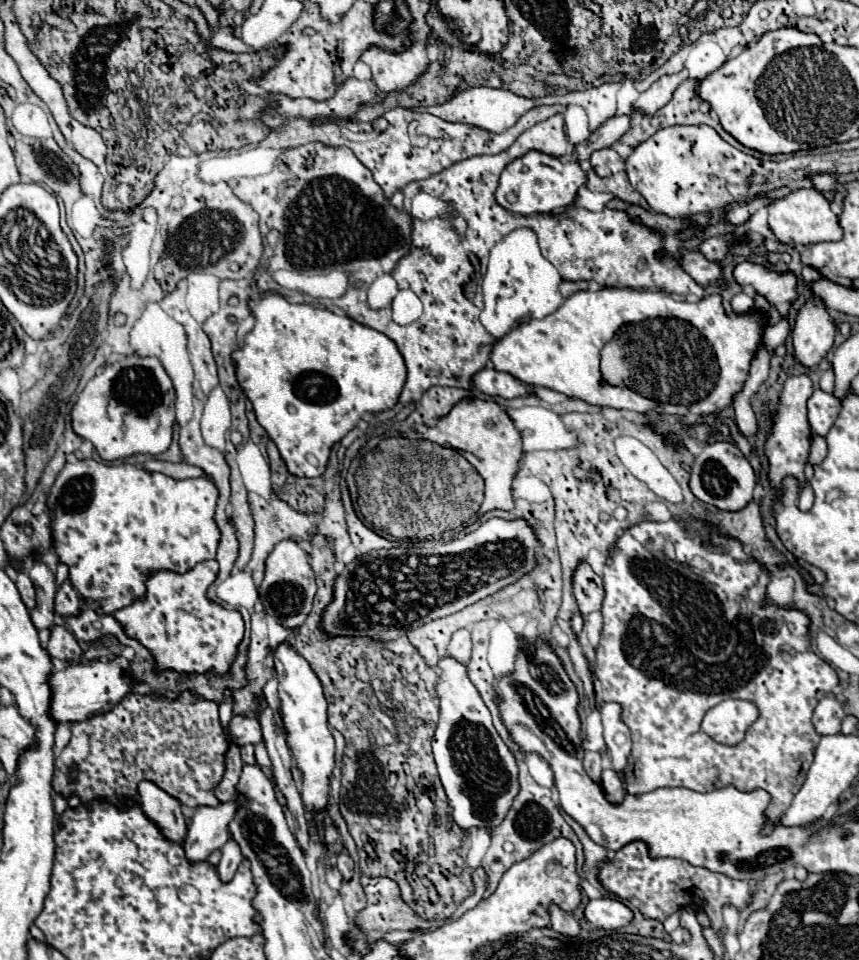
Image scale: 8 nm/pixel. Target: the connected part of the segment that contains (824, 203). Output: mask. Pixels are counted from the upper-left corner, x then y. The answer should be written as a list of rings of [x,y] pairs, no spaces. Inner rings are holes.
[[[800,188],[786,194],[780,200],[774,200],[768,206],[768,224],[770,230],[782,244],[816,244],[816,242],[838,242],[842,240],[842,228],[838,216],[830,210],[830,202],[814,188]]]

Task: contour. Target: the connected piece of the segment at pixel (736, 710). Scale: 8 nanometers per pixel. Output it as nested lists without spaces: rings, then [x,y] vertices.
[[[724,700],[710,708],[702,720],[702,730],[720,744],[738,744],[748,726],[758,718],[758,708],[748,700]]]

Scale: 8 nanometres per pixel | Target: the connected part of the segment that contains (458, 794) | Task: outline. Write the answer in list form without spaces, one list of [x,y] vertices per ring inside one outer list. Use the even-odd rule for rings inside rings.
[[[444,658],[438,662],[438,668],[440,684],[436,692],[440,696],[440,720],[432,750],[448,806],[464,834],[470,834],[472,828],[494,830],[506,818],[514,796],[518,796],[518,764],[514,752],[496,732],[490,710],[470,682],[466,666],[452,658]]]

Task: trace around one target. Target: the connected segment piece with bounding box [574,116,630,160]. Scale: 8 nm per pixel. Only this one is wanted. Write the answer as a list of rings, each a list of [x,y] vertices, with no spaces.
[[[614,116],[606,120],[586,142],[578,144],[574,154],[578,160],[588,160],[592,152],[612,146],[630,128],[630,116]]]

